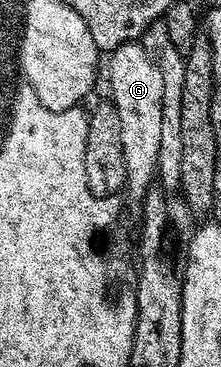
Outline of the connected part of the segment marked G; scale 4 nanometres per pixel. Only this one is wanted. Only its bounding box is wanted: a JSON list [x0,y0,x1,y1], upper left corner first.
[107,43,163,202]

